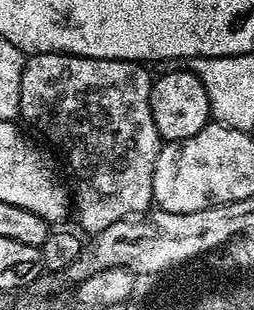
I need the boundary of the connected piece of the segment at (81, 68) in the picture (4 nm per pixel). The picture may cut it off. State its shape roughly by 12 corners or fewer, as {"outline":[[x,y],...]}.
{"outline":[[38,52],[20,116],[64,151],[81,233],[153,207],[154,76]]}

